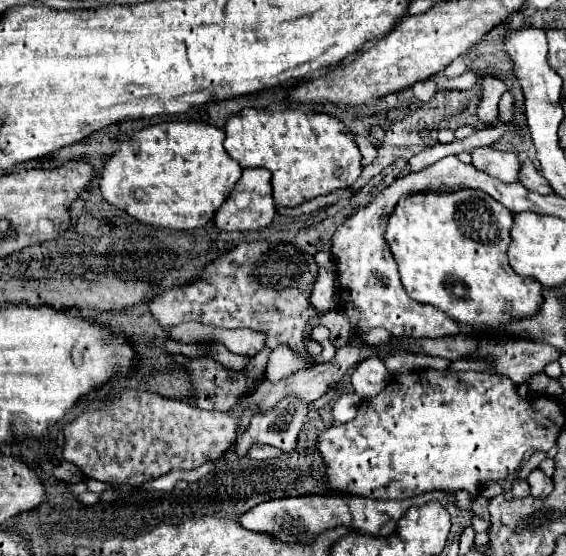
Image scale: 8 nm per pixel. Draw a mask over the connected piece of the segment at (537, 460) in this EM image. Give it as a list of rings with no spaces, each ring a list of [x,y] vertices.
[[[535,451],[531,458],[523,463],[524,467],[521,468],[520,472],[518,473],[518,478],[526,479],[530,472],[539,467],[540,463],[546,458],[546,453],[543,451]]]

